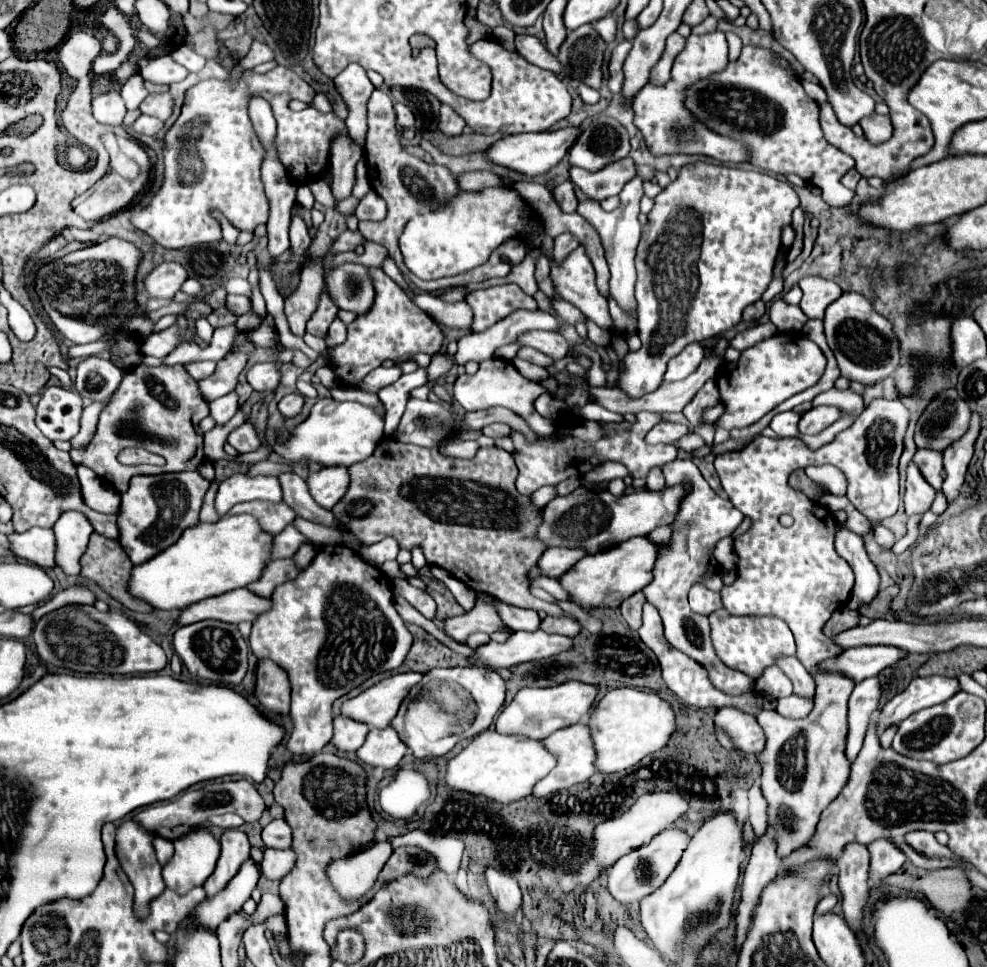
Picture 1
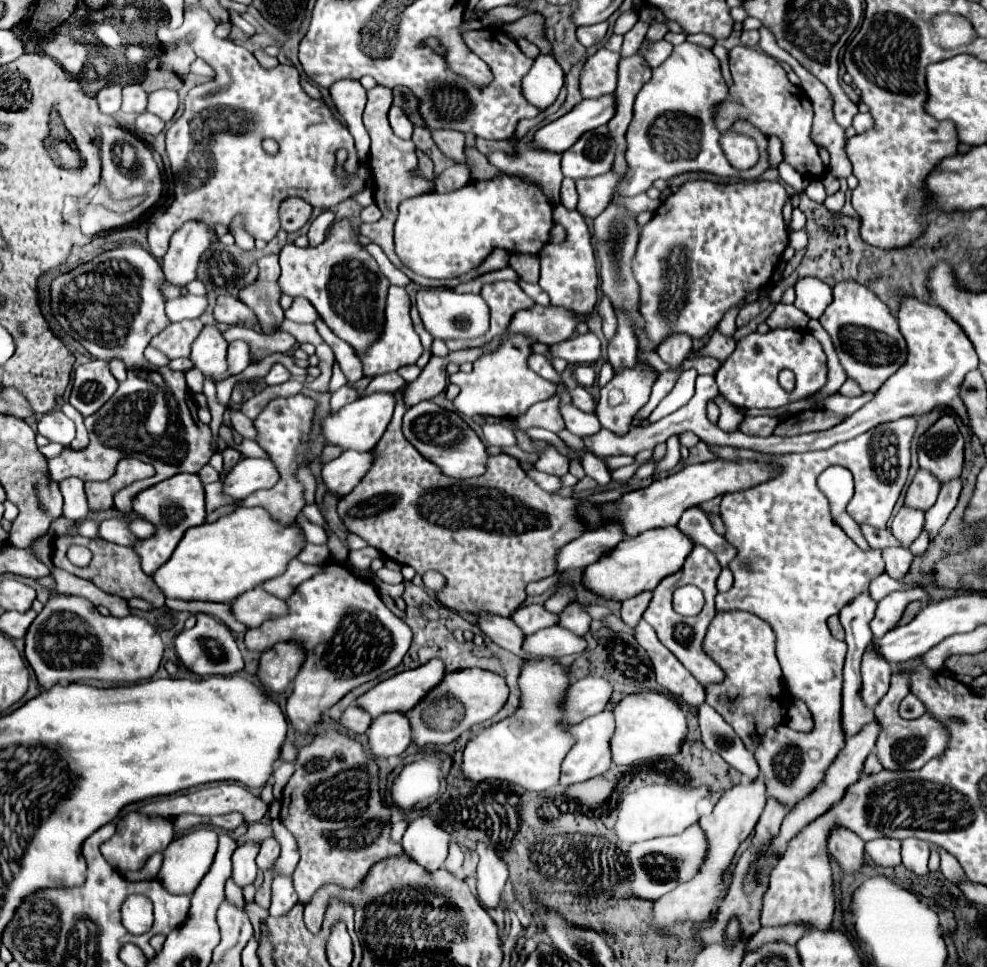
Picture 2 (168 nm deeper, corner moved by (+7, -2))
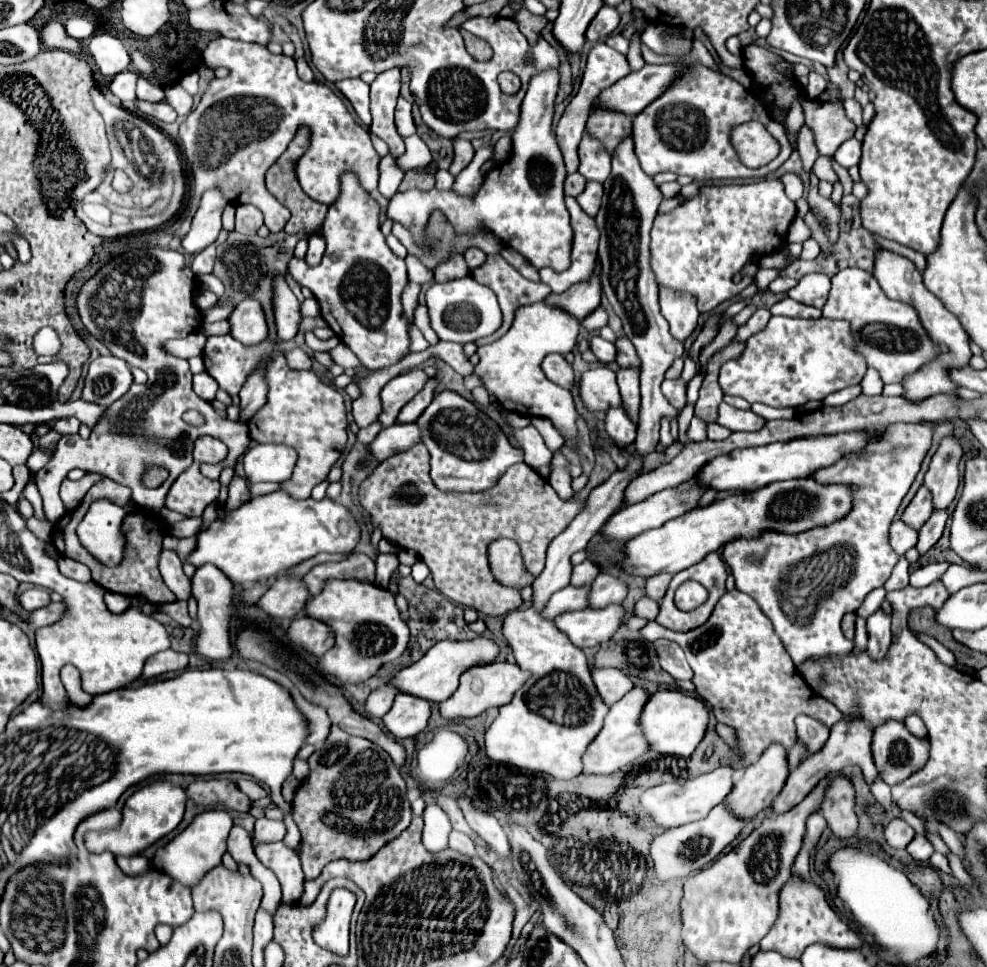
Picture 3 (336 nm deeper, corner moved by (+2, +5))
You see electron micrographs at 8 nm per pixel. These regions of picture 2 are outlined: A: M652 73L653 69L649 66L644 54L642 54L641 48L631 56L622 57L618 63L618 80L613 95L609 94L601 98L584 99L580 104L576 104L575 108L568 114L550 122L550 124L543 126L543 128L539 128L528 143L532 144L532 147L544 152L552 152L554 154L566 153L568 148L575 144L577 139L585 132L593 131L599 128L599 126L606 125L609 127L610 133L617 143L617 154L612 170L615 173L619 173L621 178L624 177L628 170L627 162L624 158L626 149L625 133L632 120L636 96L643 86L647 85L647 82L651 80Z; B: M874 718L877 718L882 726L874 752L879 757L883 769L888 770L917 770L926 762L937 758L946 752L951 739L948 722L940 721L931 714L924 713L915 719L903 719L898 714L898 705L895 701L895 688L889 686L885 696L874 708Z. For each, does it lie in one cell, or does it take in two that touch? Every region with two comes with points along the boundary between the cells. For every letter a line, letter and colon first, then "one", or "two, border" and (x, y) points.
A: two, border (612, 95), (614, 108), (606, 125)
B: one

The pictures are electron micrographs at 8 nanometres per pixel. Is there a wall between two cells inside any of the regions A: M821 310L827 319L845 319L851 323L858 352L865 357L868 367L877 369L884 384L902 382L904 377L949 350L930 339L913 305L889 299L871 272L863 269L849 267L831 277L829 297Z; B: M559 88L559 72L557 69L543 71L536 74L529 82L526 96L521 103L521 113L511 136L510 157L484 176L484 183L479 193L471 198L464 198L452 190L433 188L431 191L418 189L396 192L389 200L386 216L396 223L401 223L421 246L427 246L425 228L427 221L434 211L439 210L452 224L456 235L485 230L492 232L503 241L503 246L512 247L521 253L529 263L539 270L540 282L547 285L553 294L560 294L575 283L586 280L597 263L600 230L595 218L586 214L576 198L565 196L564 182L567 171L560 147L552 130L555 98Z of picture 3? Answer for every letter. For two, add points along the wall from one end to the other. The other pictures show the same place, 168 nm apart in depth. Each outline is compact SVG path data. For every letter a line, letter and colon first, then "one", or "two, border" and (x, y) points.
A: one
B: two, border (565, 196), (564, 203), (572, 229), (570, 264), (558, 273), (549, 266), (539, 270)

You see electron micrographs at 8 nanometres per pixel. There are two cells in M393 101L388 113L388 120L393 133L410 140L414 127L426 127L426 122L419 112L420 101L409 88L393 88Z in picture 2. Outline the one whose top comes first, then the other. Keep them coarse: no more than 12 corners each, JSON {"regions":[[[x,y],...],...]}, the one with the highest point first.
{"regions":[[[393,88],[392,105],[400,105],[414,127],[426,127],[420,101],[409,88]],[[400,105],[390,107],[388,120],[395,135],[410,140],[414,124]]]}

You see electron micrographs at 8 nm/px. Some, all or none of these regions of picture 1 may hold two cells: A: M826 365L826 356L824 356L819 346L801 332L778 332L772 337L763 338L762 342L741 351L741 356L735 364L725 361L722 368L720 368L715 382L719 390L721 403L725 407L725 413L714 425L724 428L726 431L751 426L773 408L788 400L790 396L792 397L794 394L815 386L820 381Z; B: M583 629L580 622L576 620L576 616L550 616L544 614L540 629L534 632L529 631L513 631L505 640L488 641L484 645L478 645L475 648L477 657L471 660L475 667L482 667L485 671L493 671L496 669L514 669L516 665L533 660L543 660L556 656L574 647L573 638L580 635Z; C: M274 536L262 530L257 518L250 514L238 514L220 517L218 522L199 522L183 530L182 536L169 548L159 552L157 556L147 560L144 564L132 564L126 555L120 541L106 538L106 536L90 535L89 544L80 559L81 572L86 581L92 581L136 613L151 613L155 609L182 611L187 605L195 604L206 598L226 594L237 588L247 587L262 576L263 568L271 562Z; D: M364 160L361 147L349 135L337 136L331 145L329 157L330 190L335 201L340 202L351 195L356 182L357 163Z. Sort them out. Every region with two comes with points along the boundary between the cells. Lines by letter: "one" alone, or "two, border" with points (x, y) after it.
A: one
B: two, border (540, 629), (550, 633), (562, 633), (572, 639)
C: two, border (135, 565), (130, 570), (126, 589), (155, 608)
D: one

